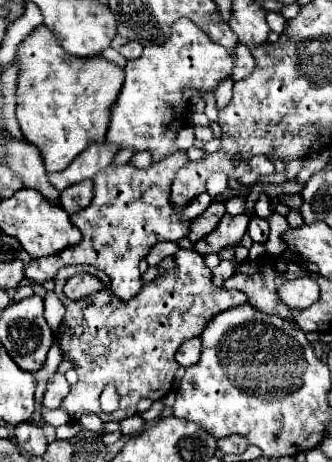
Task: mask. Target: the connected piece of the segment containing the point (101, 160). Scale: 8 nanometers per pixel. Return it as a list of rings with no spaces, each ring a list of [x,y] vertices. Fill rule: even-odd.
[[[93,144],[93,146],[89,146],[89,150],[83,150],[63,172],[47,174],[47,178],[59,192],[63,192],[67,186],[89,180],[97,172],[107,168],[115,152],[117,152],[117,148],[105,146],[105,144]]]

